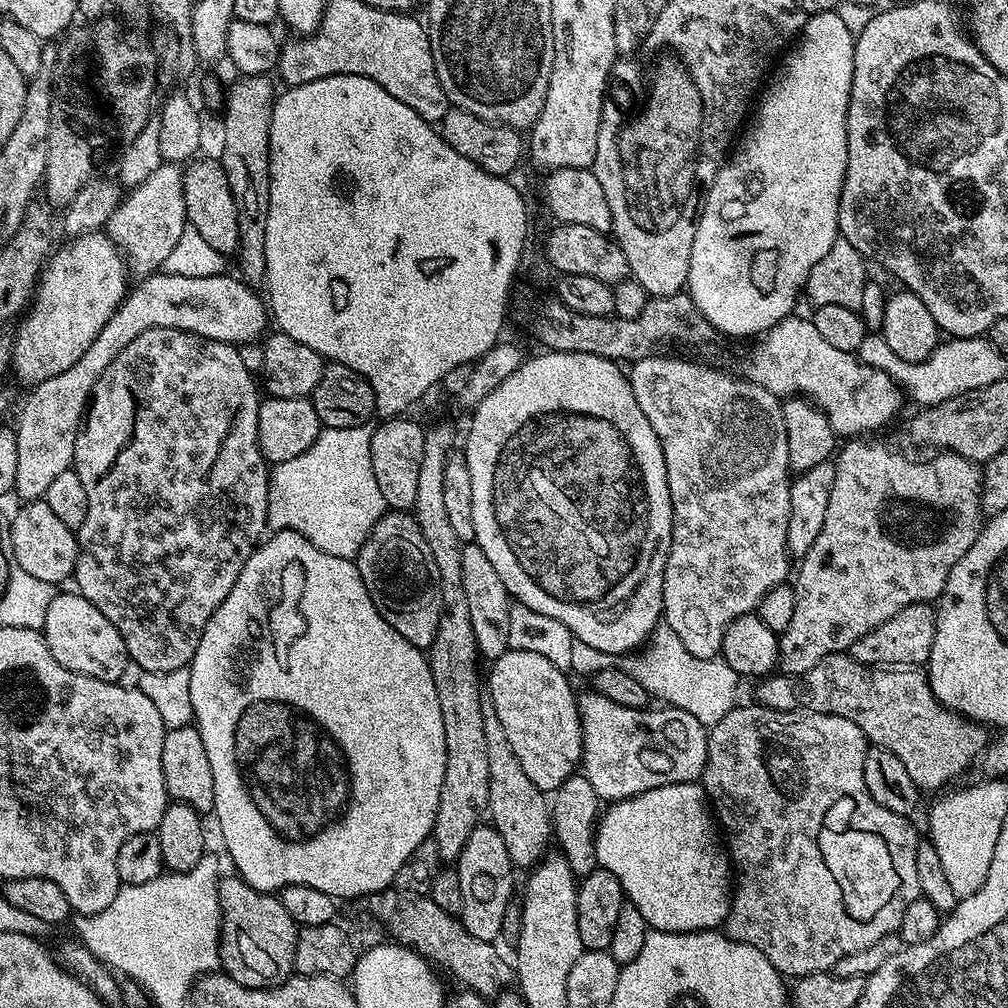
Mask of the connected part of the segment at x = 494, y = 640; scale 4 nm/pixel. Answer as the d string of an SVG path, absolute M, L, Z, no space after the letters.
M468 542L461 547L462 558L462 590L466 590L466 606L470 606L470 626L474 626L476 651L485 661L491 662L499 658L509 649L510 642L510 599L502 578L498 578L498 570L482 554L475 542Z

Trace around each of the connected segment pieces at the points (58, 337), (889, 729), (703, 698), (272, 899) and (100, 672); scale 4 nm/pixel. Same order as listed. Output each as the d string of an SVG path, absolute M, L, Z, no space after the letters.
M103 231L83 232L81 236L71 237L70 243L55 249L46 261L46 270L41 271L36 291L23 313L24 321L20 329L14 332L12 341L11 375L17 376L27 386L35 386L46 382L48 376L62 374L62 370L70 370L82 354L94 342L94 338L110 322L120 301L126 295L124 276L126 277L126 260L119 248Z
M850 654L827 656L818 662L806 674L801 676L786 676L769 674L759 681L756 688L755 703L770 710L779 712L821 712L845 716L873 745L890 750L906 766L910 778L914 778L917 788L938 788L948 784L955 776L960 776L968 767L977 763L978 757L990 743L989 729L978 724L959 712L945 708L942 702L932 693L928 685L927 671L916 666L873 666L858 662Z
M663 622L657 624L656 629L652 631L651 636L639 651L623 657L622 667L645 687L649 697L656 699L657 696L660 699L657 701L663 702L665 705L681 708L694 714L694 718L698 718L698 722L705 726L722 722L722 718L727 714L730 702L732 702L728 700L732 700L736 696L738 677L734 670L730 670L730 666L726 666L724 659L694 658L694 654L690 654L690 650L686 650L686 646L682 646L678 634L674 634L674 630L670 630L670 626Z
M235 874L221 875L216 885L220 903L220 968L247 988L272 988L294 972L298 925L273 893L254 890Z
M57 591L46 609L46 622L42 631L50 654L54 654L54 662L66 666L66 670L98 678L107 684L125 679L124 671L130 668L130 661L122 634L116 629L114 622L110 622L110 618L106 618L102 610L98 610L98 606L94 606L79 592Z

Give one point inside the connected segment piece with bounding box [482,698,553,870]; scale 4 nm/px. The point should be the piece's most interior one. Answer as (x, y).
(520, 812)

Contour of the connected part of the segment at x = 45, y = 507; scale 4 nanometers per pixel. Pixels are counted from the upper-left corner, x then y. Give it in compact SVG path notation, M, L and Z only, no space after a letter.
M42 498L19 505L12 529L8 532L11 559L15 567L26 570L26 574L38 578L38 582L63 585L64 579L76 571L76 533L55 516L54 510Z

